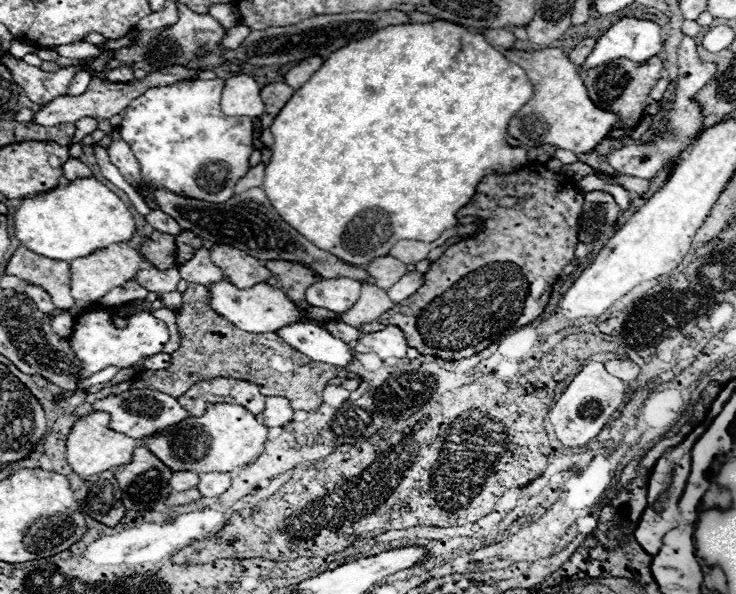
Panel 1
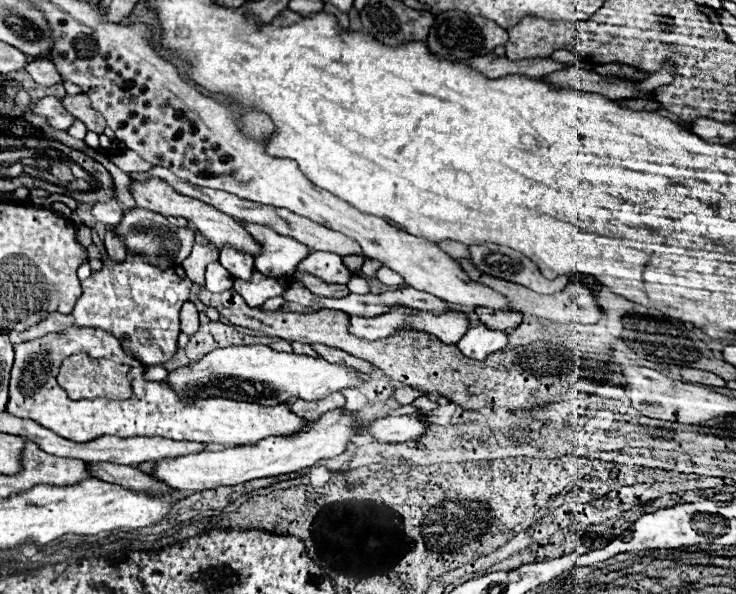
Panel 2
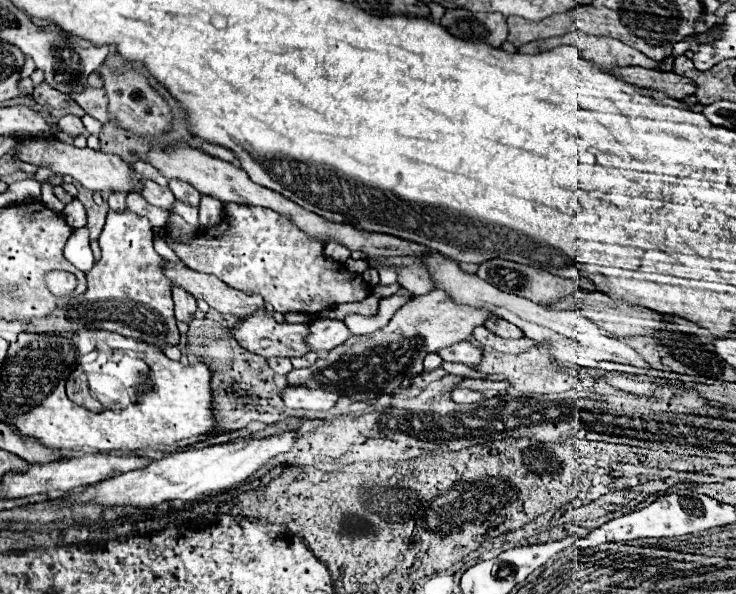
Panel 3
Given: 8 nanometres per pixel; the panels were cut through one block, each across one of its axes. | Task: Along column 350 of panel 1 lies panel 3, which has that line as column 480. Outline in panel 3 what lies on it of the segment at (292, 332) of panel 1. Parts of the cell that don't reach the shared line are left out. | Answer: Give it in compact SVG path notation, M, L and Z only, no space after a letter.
M460 342L460 344L454 344L450 348L440 348L438 356L446 362L462 362L462 364L476 366L482 360L482 350L470 342Z

